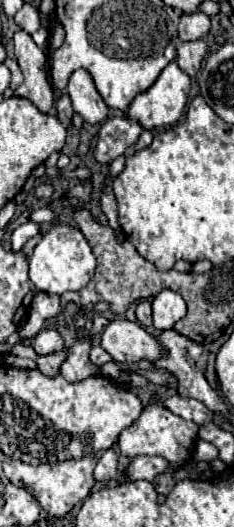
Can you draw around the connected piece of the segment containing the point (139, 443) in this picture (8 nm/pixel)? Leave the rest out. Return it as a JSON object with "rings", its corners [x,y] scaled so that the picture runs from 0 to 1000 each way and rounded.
{"rings":[[[679,751],[654,755],[654,763],[603,782],[594,797],[577,797],[551,812],[534,812],[509,824],[509,854],[543,869],[577,869],[585,861],[645,861],[645,865],[697,865],[731,877],[739,892],[791,880],[825,861],[825,835],[850,820],[850,808],[816,797],[782,797],[774,789],[739,786],[697,770],[697,759]]]}

